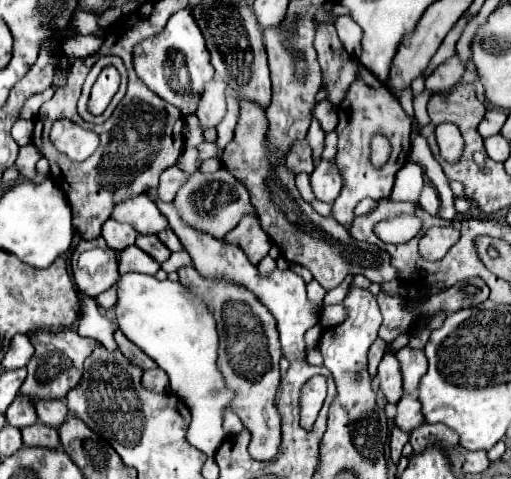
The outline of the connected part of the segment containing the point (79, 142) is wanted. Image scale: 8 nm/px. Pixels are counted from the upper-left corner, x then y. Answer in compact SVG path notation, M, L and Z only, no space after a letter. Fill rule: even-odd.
M57 120L51 128L53 146L73 162L87 160L99 146L99 136L71 120Z

